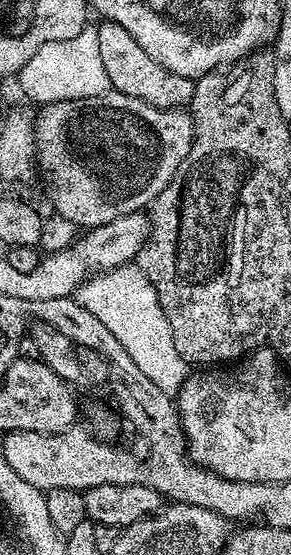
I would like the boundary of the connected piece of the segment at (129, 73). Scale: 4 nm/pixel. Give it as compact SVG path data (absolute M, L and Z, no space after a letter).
M104 20L98 23L95 29L99 36L99 52L112 89L164 110L179 110L192 103L194 79L175 76L175 72L167 72L163 64L155 64L155 60L151 60L151 56L147 56L147 52L143 52L143 48L135 44L135 36L131 36L131 32L127 32L125 28L119 28L119 24Z

